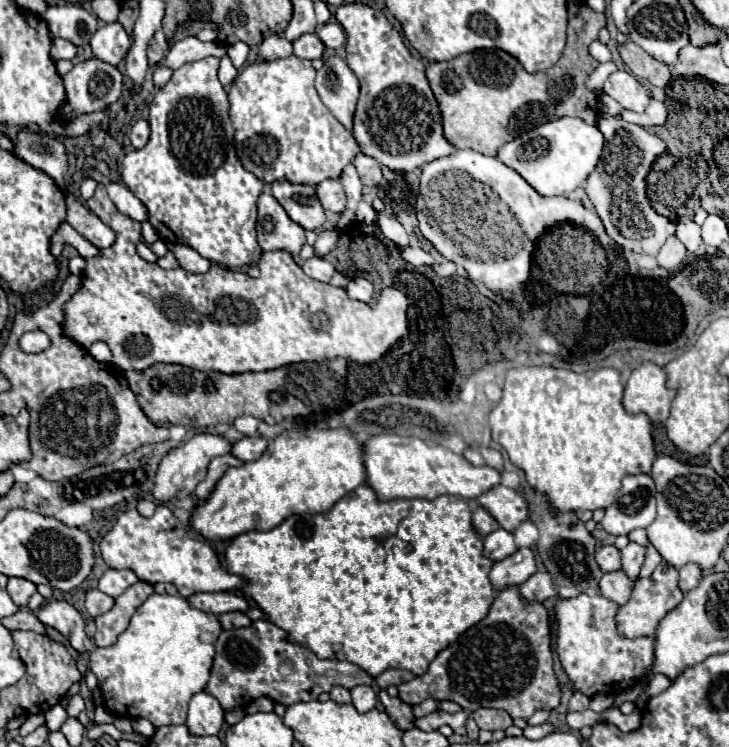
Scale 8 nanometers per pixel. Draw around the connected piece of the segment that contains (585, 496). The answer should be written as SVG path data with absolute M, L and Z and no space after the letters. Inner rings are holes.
M520 366L506 374L504 396L490 412L492 440L506 452L512 464L526 472L526 480L544 492L556 512L562 510L598 510L614 502L626 474L650 472L656 458L652 424L646 414L628 414L622 406L624 384L620 370L598 368L588 372L572 372L552 366Z

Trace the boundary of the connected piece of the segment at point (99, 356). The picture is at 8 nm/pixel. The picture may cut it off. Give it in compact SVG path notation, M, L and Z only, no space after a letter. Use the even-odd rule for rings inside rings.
M96 342L94 346L90 346L90 350L88 350L98 362L112 362L112 352L110 352L110 348L104 344L104 342Z

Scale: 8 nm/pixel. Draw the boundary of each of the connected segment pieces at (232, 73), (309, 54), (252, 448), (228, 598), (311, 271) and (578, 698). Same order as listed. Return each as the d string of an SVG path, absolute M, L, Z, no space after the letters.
M224 56L224 58L220 60L218 76L220 76L220 82L222 82L226 88L228 88L228 86L232 84L232 80L238 76L238 70L232 66L232 62L230 62L230 58L228 58L228 56Z
M302 34L300 38L294 40L294 54L298 58L308 58L308 60L322 58L324 44L316 34Z
M262 436L242 438L232 444L232 454L244 462L250 462L250 460L258 460L266 450L266 446L268 446L268 440Z
M212 592L212 594L194 594L188 598L190 606L210 612L210 614L226 614L226 612L246 612L250 608L250 602L246 596L238 592Z
M312 256L310 260L306 260L304 266L302 266L302 270L304 270L310 278L320 280L320 282L328 282L328 280L332 278L332 274L336 272L334 266L332 266L328 260L318 258L318 256Z
M574 692L572 698L570 698L568 708L570 708L570 710L586 710L588 704L590 704L590 698L588 698L588 696L584 696L582 692Z

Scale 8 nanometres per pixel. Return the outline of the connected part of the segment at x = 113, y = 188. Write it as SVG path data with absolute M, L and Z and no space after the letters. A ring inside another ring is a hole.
M110 182L106 188L108 188L110 200L116 204L116 208L122 214L126 214L126 216L130 216L132 220L138 220L138 222L146 222L148 220L146 206L126 186L120 186L120 184Z

